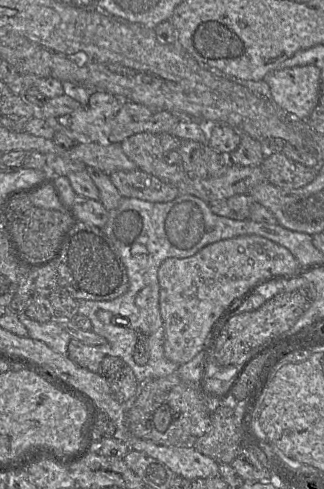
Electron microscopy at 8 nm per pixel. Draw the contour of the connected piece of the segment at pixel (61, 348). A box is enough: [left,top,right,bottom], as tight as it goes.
[18,312,72,355]

